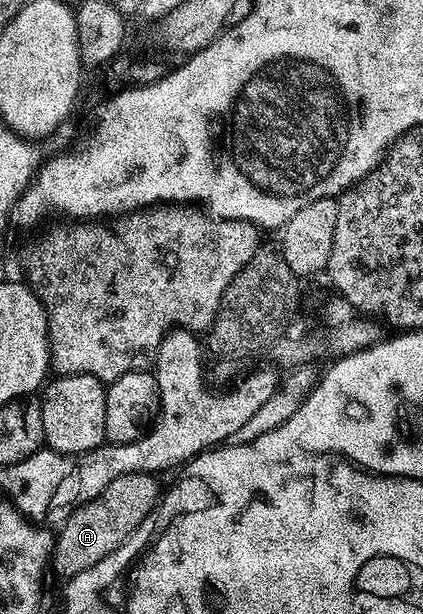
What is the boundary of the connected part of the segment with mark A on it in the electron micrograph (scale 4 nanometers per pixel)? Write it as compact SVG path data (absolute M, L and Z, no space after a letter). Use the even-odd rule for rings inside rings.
M147 471L114 477L114 481L110 481L110 485L102 489L102 493L98 493L98 497L74 508L68 520L59 524L58 534L54 539L51 558L54 571L56 567L58 574L71 577L113 555L138 528L151 520L162 498L162 486L156 479L159 478Z

